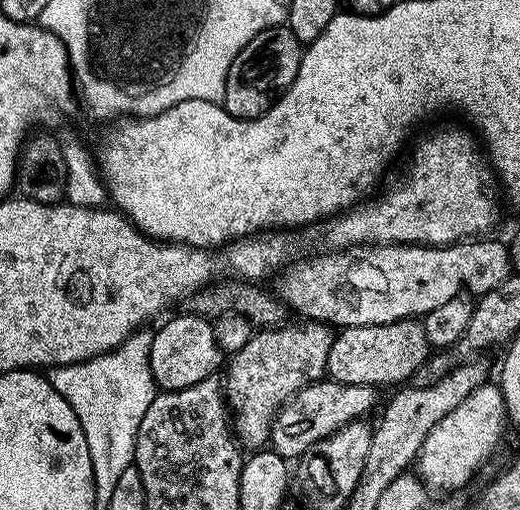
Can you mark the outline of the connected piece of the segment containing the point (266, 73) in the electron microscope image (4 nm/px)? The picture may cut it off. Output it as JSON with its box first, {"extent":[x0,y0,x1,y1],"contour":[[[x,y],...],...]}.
{"extent":[223,24,303,121],"contour":[[[288,24],[259,31],[259,35],[235,55],[235,63],[231,63],[223,102],[225,110],[244,121],[262,117],[291,87],[301,66],[302,52],[303,42],[291,32]]]}

